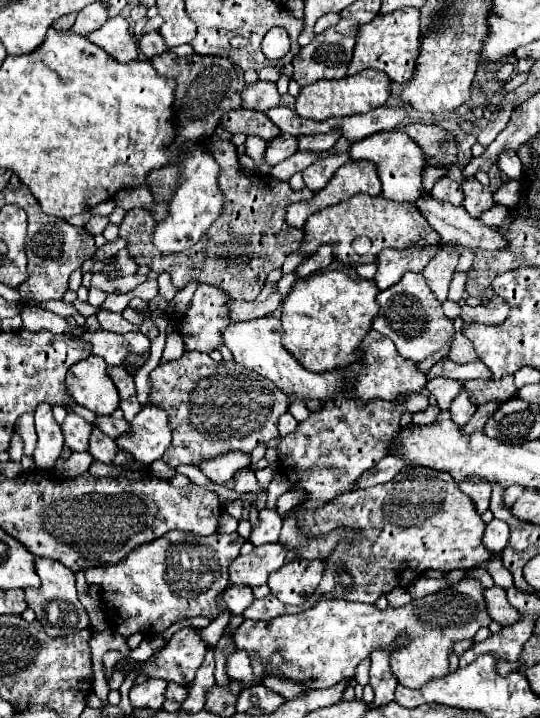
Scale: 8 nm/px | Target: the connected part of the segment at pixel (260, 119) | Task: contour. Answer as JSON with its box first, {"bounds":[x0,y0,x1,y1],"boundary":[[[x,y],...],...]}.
{"bounds":[220,109,280,141],"boundary":[[[232,109],[224,113],[224,119],[220,119],[220,127],[230,135],[236,135],[236,133],[258,135],[266,141],[274,139],[280,133],[280,129],[264,113],[244,111],[244,109]]]}

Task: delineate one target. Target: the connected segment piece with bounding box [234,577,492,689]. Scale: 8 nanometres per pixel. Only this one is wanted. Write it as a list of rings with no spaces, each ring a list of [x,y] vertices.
[[[466,577],[454,587],[426,595],[402,607],[388,605],[386,609],[378,609],[374,603],[320,599],[314,607],[302,613],[280,615],[280,619],[270,619],[268,623],[246,619],[236,629],[234,643],[238,649],[248,651],[248,655],[260,653],[266,669],[272,667],[272,653],[280,651],[286,659],[282,665],[282,675],[286,679],[302,681],[310,689],[326,689],[334,687],[342,679],[352,679],[356,675],[356,667],[364,659],[368,659],[374,651],[386,651],[404,633],[408,643],[390,651],[390,669],[398,683],[416,689],[428,679],[448,675],[452,645],[472,639],[478,629],[488,627],[490,623],[492,617],[488,615],[484,603],[482,583]]]

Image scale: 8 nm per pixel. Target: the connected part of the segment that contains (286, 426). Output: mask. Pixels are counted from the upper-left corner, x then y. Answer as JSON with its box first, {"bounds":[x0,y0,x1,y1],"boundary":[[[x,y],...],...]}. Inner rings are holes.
{"bounds":[278,413,298,437],"boundary":[[[284,413],[284,415],[280,417],[280,421],[278,421],[278,431],[280,431],[280,437],[286,437],[288,433],[292,433],[292,431],[296,429],[296,425],[298,425],[298,421],[296,421],[290,413]]]}

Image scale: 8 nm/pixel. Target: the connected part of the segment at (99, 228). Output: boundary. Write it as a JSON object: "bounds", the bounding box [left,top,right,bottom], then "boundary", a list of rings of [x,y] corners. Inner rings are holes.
{"bounds":[86,215,110,235],"boundary":[[[94,215],[90,221],[88,221],[88,225],[86,225],[86,229],[92,233],[92,235],[98,235],[98,233],[102,233],[104,229],[106,229],[106,225],[108,225],[110,221],[108,221],[108,217],[102,217],[102,215]]]}

